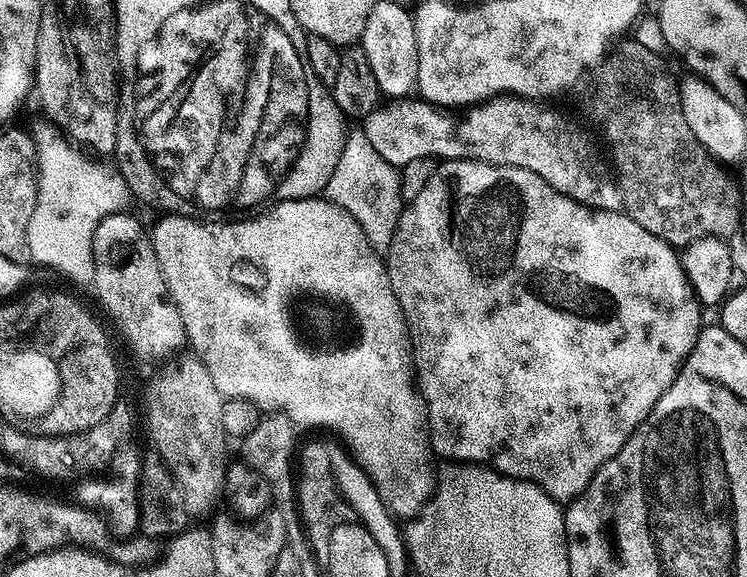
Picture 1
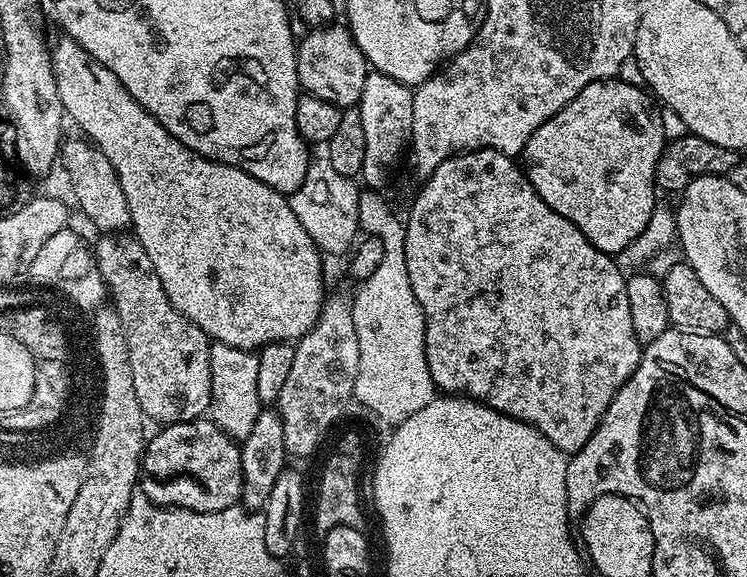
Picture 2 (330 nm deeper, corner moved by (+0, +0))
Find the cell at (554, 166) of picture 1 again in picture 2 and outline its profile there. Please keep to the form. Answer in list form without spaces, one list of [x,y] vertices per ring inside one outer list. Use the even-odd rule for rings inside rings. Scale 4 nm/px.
[[[619,78],[590,82],[590,86],[530,134],[522,153],[524,174],[542,202],[574,222],[593,246],[609,254],[618,254],[630,246],[646,230],[650,214],[658,207],[656,167],[666,147],[666,135],[664,120],[656,116],[652,104],[653,97],[644,88],[630,86]]]

